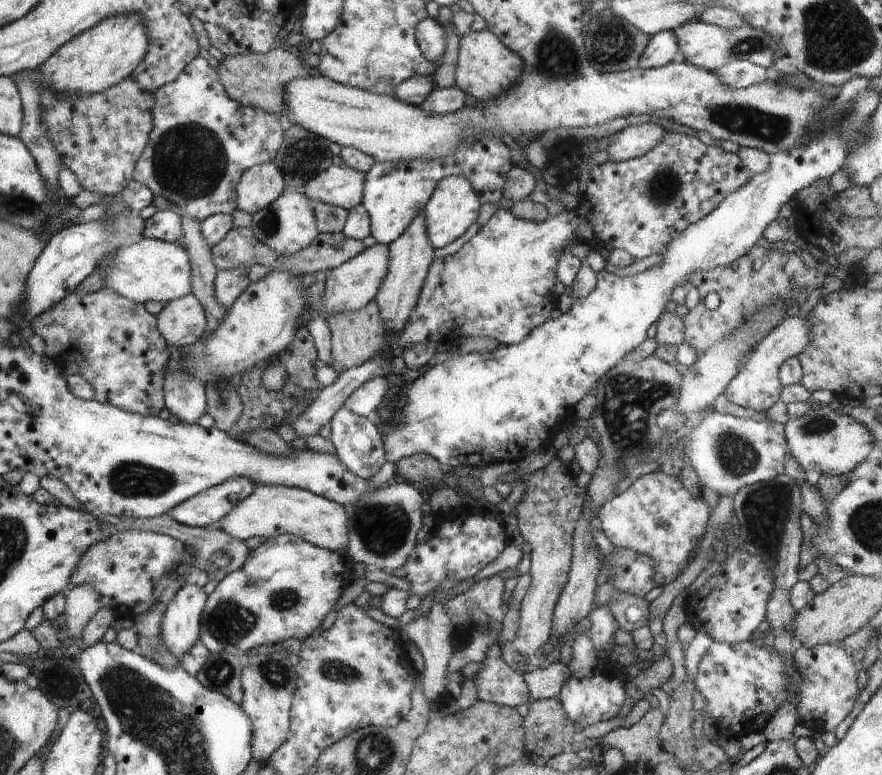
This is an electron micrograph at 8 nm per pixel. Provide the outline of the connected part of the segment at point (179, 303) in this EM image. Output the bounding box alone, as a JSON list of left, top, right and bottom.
[157,295,207,348]

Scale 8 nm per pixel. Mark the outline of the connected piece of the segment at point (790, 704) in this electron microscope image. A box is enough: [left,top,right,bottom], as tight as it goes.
[763,694,799,744]

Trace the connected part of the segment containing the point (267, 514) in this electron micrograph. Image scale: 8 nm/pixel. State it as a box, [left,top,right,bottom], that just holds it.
[217,484,347,551]

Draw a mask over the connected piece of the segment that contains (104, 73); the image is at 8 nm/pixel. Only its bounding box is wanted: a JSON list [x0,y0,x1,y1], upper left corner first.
[42,13,150,96]

